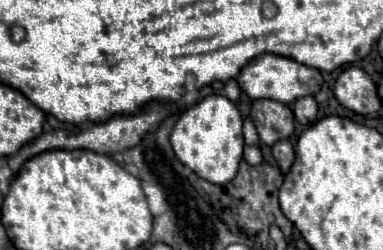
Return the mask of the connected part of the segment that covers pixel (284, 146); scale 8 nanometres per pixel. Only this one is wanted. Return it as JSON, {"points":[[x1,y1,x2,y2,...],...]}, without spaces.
{"points":[[278,141,272,145,272,155,280,167,282,173,288,173,288,169,292,167,292,161,296,159,294,155,294,147,290,145,290,141]]}

